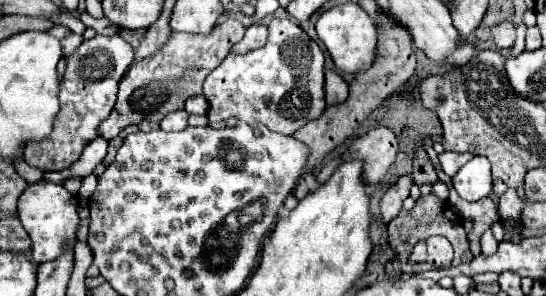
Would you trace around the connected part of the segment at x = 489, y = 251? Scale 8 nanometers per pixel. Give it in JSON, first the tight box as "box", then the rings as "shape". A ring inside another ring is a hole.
{"box":[481,231,497,255],"shape":[[[485,231],[483,233],[483,237],[481,237],[481,249],[483,249],[483,255],[493,255],[495,251],[497,251],[497,241],[495,241],[495,237],[493,237],[493,233],[491,231]]]}

